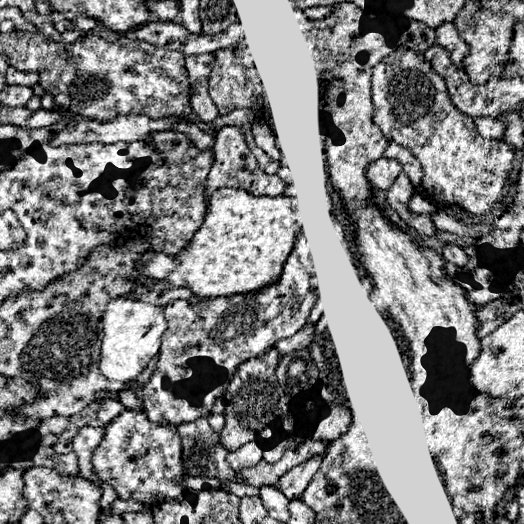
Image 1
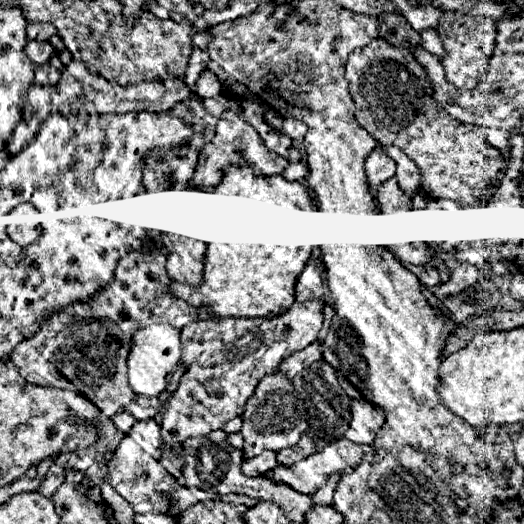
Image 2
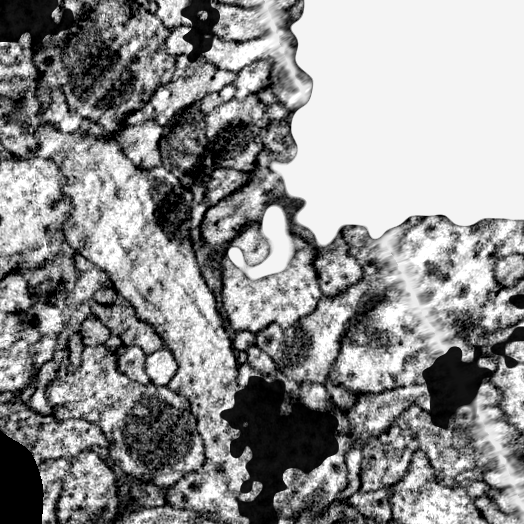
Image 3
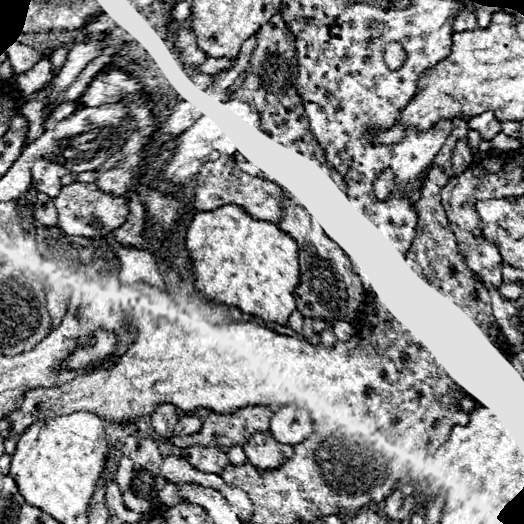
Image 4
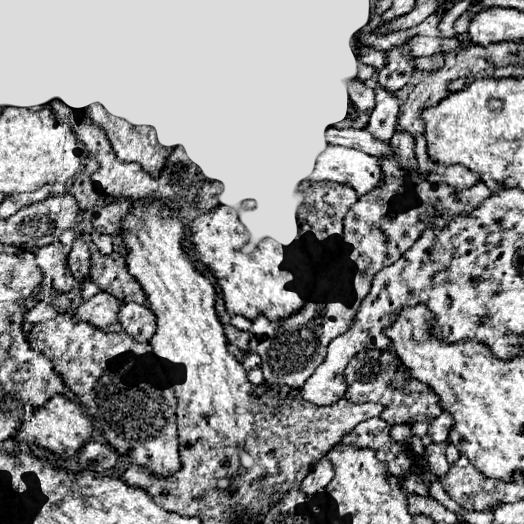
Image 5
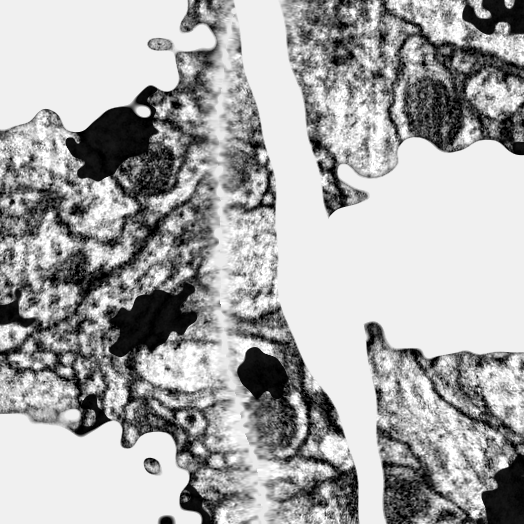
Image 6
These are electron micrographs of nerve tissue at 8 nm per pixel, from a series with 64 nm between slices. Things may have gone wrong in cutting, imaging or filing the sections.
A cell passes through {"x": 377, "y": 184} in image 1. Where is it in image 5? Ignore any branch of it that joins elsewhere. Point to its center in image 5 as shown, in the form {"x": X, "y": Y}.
{"x": 139, "y": 321}

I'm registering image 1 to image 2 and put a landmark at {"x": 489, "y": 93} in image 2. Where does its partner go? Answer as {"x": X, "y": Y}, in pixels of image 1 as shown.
{"x": 502, "y": 87}

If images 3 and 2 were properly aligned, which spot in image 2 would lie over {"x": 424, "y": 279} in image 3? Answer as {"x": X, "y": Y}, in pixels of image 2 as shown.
{"x": 101, "y": 229}

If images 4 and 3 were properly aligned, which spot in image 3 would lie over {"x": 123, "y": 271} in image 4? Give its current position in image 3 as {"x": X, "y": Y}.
{"x": 190, "y": 181}

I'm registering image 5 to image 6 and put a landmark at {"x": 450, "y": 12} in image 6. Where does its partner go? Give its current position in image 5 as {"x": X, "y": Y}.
{"x": 119, "y": 509}

